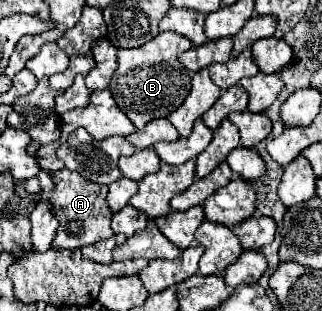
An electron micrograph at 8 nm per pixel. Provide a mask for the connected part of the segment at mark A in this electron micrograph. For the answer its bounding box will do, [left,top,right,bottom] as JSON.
[35,169,113,249]

